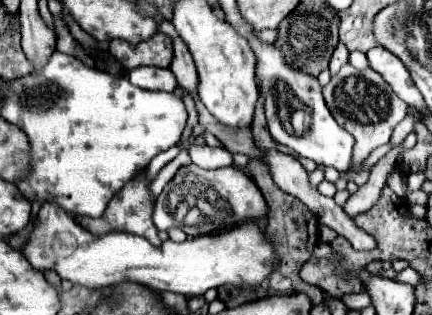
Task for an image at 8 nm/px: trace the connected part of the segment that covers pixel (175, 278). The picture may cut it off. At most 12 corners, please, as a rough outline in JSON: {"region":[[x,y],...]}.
{"region":[[56,203],[22,253],[74,285],[184,297],[256,287],[278,265],[260,225],[154,247],[94,237]]}

